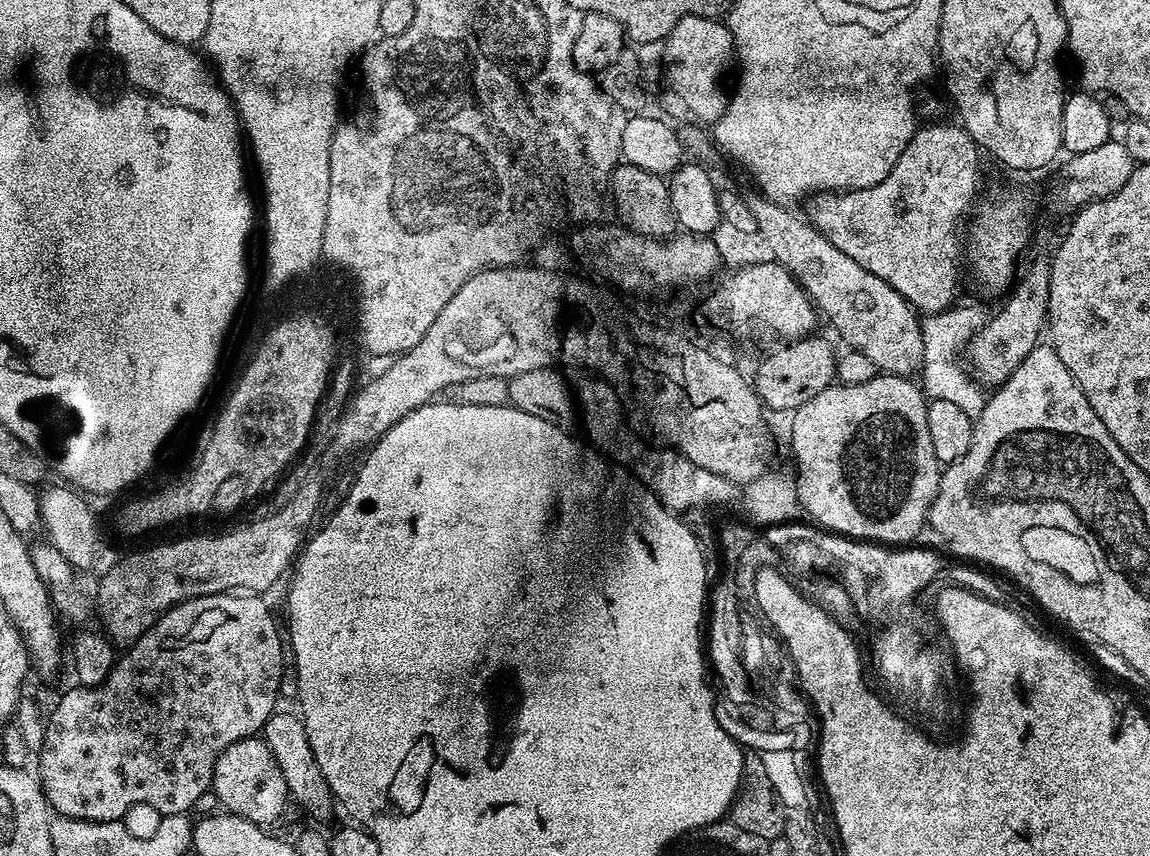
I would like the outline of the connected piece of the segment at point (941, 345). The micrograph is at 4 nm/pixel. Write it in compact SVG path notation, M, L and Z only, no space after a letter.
M953 306L944 312L934 312L927 318L921 319L920 329L924 335L922 388L931 399L955 402L960 409L966 410L968 416L975 418L980 415L980 411L985 406L986 392L966 371L965 365L962 363L962 353L973 335L983 330L990 316L989 313L984 313L980 308L960 307Z

